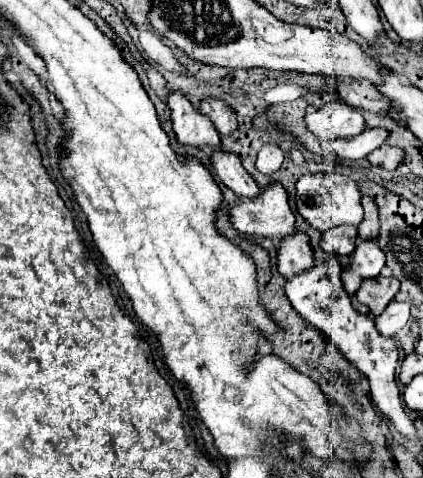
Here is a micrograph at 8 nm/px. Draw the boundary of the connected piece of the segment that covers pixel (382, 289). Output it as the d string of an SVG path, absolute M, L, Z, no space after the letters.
M376 276L374 280L362 280L356 292L356 300L368 304L372 316L380 316L398 290L400 290L400 282L396 278Z

